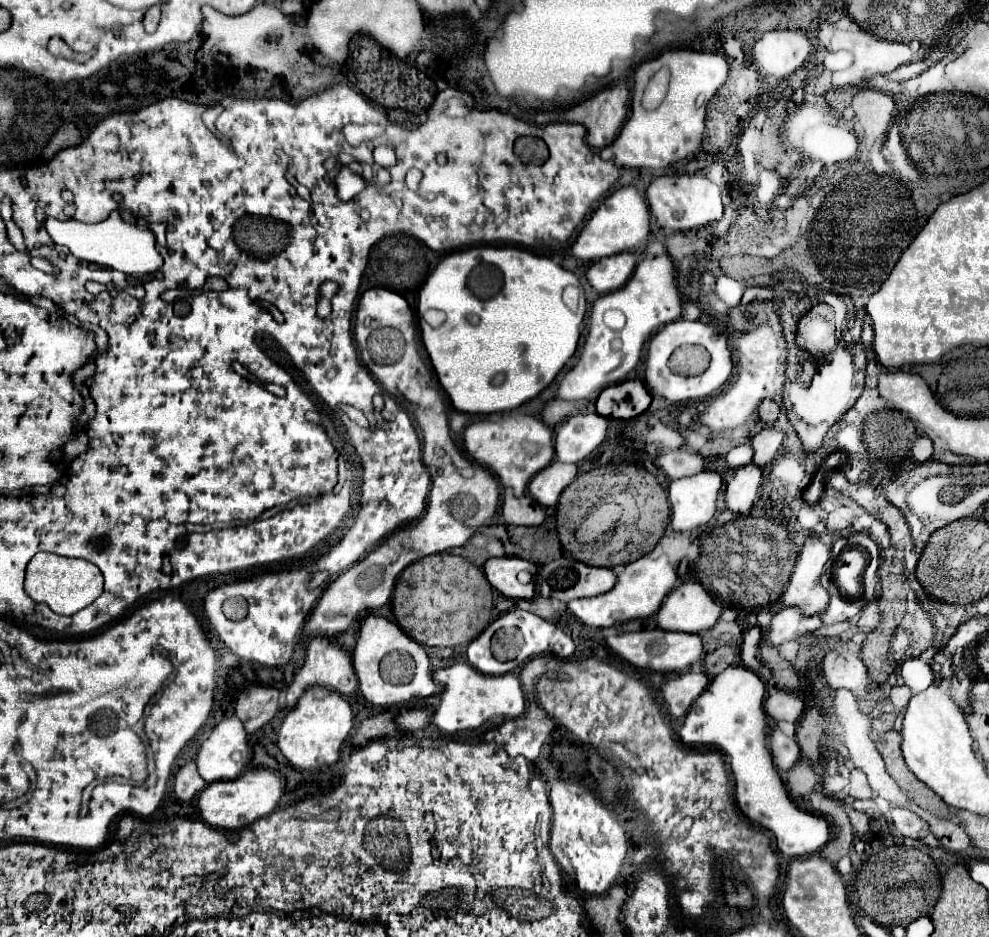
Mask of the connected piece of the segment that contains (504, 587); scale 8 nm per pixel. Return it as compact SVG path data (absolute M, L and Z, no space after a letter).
M498 557L498 559L488 559L484 565L486 579L494 589L498 589L502 595L512 597L512 599L532 599L536 593L534 583L522 585L516 575L526 569L532 575L536 573L536 563L524 561L518 557Z

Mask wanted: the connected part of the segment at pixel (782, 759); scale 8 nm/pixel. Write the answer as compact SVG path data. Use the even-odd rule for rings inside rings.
M774 729L772 737L770 737L770 751L774 757L774 765L778 771L786 773L792 765L796 765L796 761L800 759L800 747L794 739L786 737L780 729Z

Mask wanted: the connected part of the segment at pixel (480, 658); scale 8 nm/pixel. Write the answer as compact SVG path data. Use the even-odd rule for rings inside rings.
M494 621L492 625L488 625L488 629L484 629L484 633L480 633L478 639L474 639L470 645L468 645L468 661L474 669L478 669L480 673L484 675L504 675L504 673L510 673L514 671L520 663L518 659L516 661L508 661L508 663L500 663L492 657L490 653L490 639L492 635L498 631L500 623Z

